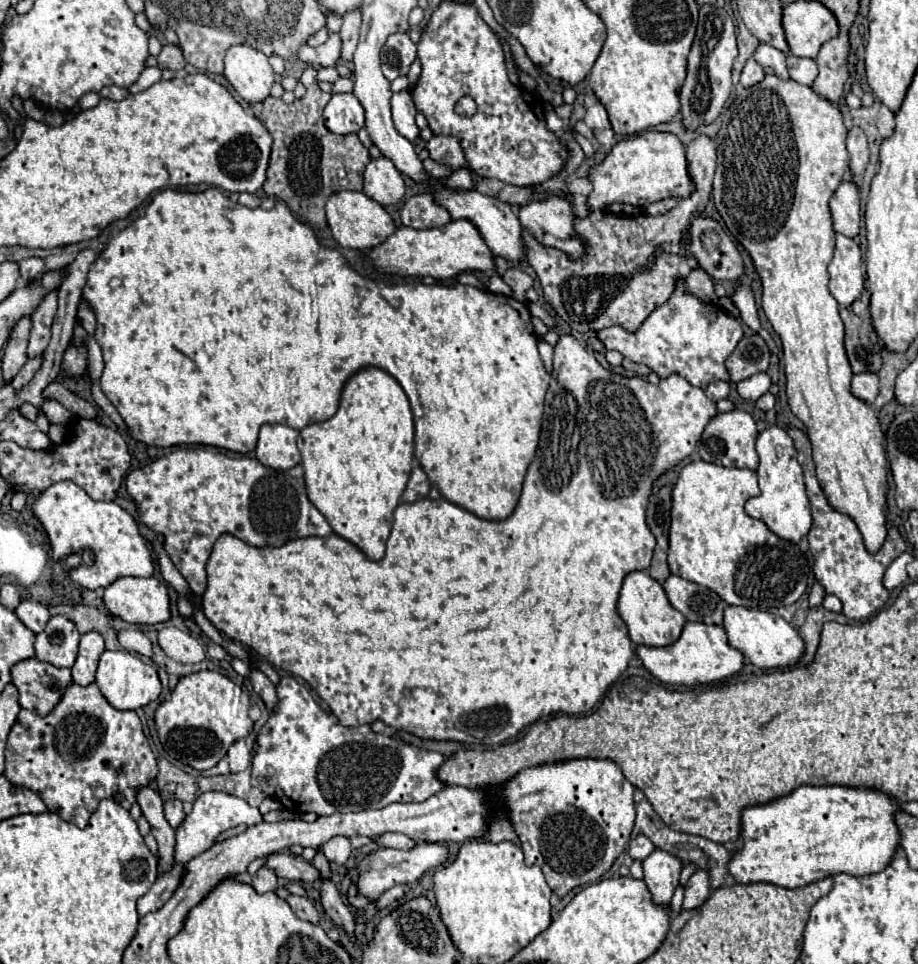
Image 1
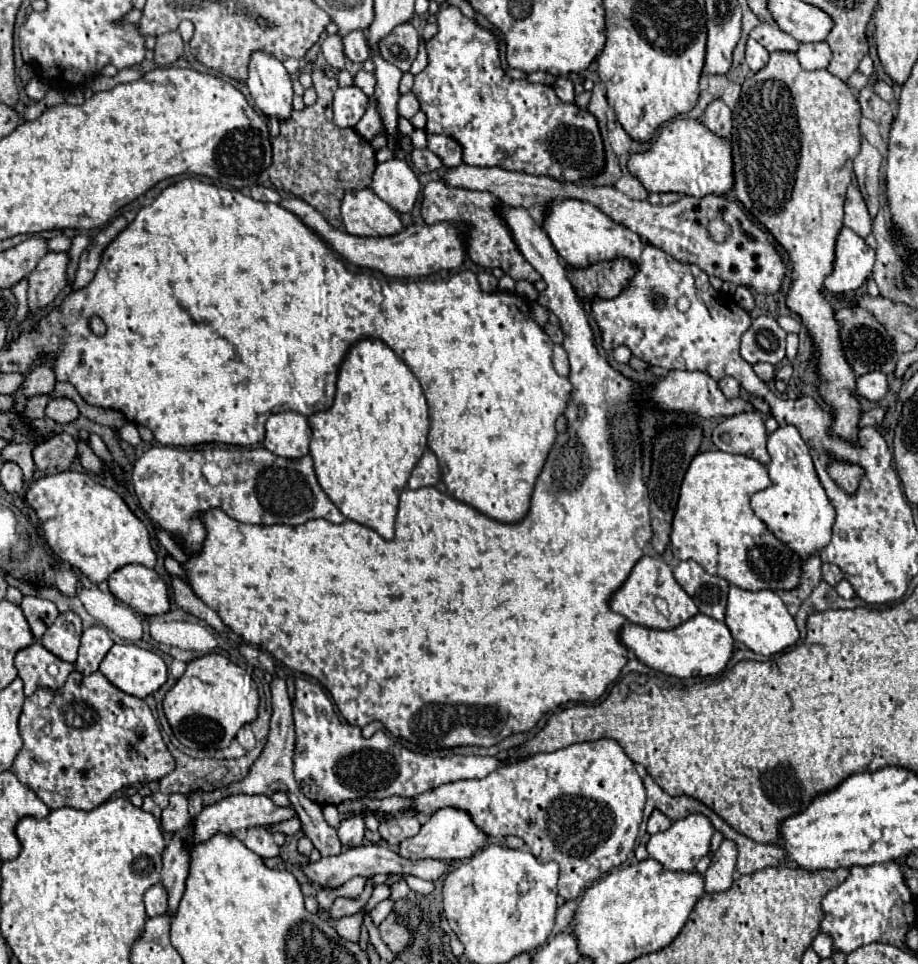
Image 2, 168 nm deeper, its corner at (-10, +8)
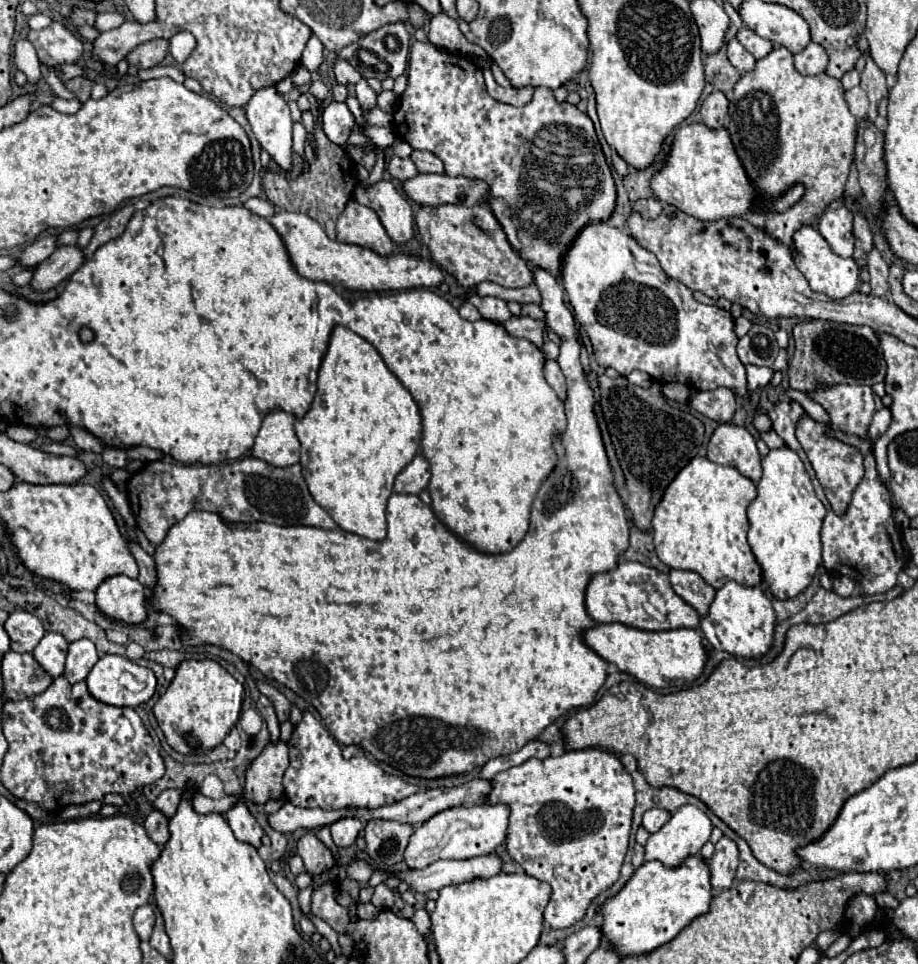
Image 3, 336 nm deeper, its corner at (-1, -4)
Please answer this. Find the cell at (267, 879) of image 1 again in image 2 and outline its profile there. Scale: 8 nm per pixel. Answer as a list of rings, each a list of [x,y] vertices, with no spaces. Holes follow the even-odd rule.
[[[250,827],[244,835],[246,847],[250,847],[254,853],[262,855],[264,859],[278,855],[278,845],[274,843],[270,831],[266,827]]]

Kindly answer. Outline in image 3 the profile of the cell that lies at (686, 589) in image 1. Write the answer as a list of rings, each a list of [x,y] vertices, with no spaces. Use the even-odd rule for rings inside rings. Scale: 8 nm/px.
[[[671,571],[669,581],[671,581],[673,591],[685,603],[689,603],[699,613],[699,617],[705,617],[709,613],[709,605],[713,603],[715,589],[711,585],[707,585],[697,573],[693,573],[693,571]]]

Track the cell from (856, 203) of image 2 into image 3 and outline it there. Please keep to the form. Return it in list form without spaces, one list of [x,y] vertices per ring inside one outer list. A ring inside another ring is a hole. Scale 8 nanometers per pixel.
[[[847,207],[825,211],[819,219],[819,233],[827,239],[829,247],[841,257],[853,257],[853,213]]]

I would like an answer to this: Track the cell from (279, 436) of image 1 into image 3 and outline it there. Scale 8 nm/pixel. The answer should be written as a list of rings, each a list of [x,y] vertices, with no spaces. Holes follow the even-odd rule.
[[[285,411],[269,413],[263,419],[251,453],[273,467],[289,467],[299,463],[301,443],[295,435],[295,417]]]

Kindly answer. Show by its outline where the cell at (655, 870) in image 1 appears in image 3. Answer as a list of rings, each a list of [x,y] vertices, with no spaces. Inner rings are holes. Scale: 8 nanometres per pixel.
[[[683,805],[671,819],[649,837],[645,845],[645,861],[661,861],[665,867],[679,867],[687,857],[697,855],[701,847],[709,841],[711,835],[711,821],[709,817],[695,805]]]

